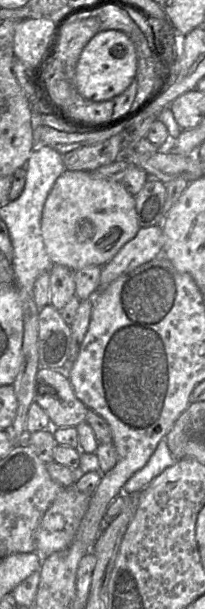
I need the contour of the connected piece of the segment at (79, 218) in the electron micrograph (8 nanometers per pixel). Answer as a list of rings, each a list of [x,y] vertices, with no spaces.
[[[66,169],[58,177],[44,204],[41,218],[43,242],[50,260],[54,265],[62,265],[73,271],[87,266],[103,267],[136,236],[139,229],[134,196],[127,192],[121,182],[106,180],[87,171]]]

